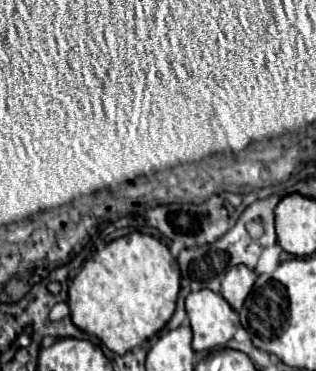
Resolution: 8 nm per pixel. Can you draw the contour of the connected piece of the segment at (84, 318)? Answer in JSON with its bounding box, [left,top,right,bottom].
[69,232,181,354]

